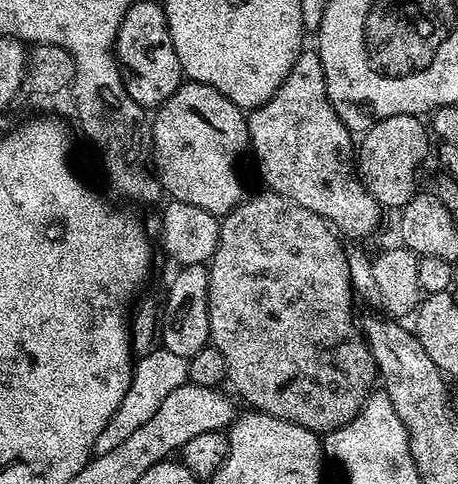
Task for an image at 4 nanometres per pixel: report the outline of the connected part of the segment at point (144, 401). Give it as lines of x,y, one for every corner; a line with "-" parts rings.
158,346
156,349
147,352
146,355
140,356
133,364
133,376
131,385
127,393
123,393
123,401
119,401
119,409
111,417
107,425
103,425
103,433
93,446
94,452
98,455
111,453
111,449
119,449
135,429
143,429
151,417
159,410
159,405
167,401
167,396
175,389
179,389
183,384
189,382
189,361
179,357
179,353
171,353
168,349

